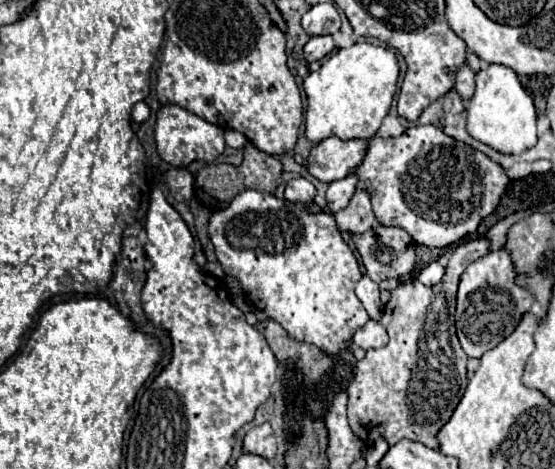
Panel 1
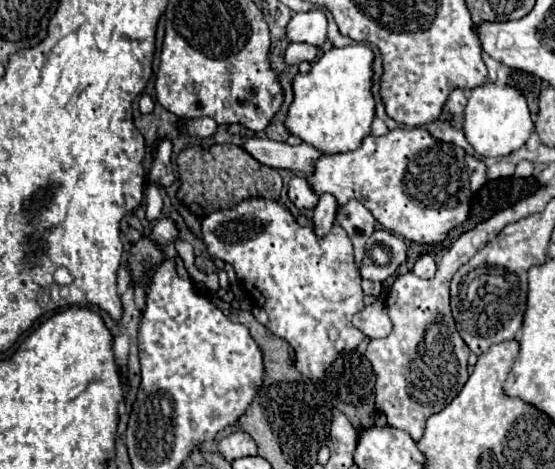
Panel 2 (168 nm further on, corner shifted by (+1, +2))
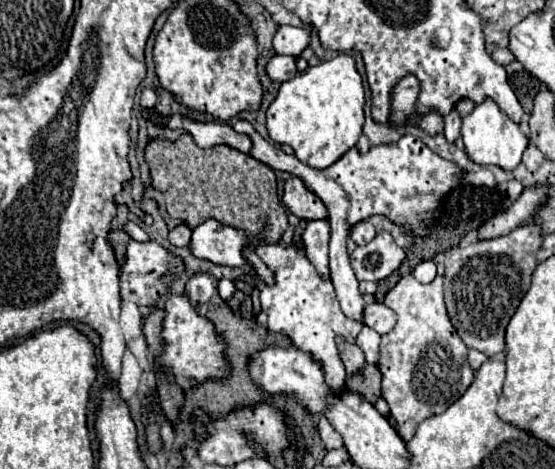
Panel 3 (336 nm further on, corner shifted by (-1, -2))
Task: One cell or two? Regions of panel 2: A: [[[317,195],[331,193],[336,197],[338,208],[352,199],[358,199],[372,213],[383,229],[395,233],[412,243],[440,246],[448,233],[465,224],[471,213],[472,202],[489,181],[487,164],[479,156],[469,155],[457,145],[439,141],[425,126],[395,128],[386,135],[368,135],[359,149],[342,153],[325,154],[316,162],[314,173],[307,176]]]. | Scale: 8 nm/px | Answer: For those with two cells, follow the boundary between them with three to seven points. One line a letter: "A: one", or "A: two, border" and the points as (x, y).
A: one

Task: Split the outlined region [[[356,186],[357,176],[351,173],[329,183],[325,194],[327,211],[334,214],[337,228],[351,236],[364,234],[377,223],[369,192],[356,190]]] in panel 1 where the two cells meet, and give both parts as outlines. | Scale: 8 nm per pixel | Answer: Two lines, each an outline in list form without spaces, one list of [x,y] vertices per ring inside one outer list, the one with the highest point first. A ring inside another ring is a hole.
[[[352,173],[344,179],[329,183],[325,194],[327,211],[334,214],[340,209],[345,209],[356,192],[356,186],[357,176]]]
[[[356,190],[349,205],[334,213],[334,219],[336,219],[337,228],[351,236],[361,235],[369,231],[377,223],[369,192]]]

